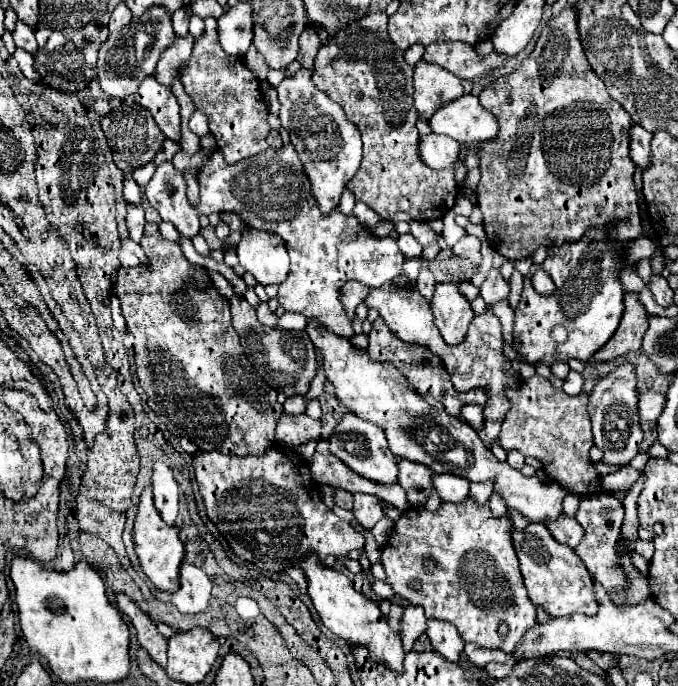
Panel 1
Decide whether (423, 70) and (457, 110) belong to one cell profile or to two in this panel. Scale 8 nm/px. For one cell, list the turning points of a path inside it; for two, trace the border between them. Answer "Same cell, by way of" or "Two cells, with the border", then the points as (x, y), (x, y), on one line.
Two cells, with the border (429, 121), (431, 116), (436, 111), (439, 111), (439, 108), (451, 103), (453, 100), (459, 99), (464, 94)

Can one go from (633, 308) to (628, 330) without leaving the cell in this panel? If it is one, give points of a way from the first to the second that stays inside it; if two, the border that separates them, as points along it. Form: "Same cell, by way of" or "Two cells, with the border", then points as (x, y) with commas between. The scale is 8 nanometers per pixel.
Same cell, by way of (631, 319)

